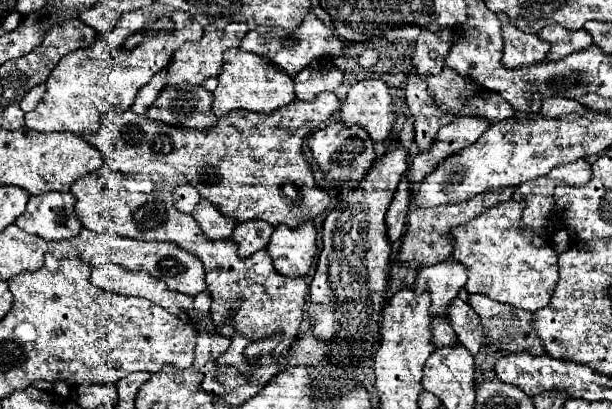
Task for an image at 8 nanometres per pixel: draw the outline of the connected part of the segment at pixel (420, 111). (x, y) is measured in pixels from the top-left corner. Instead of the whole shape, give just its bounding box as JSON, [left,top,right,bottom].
[407,72,457,150]

